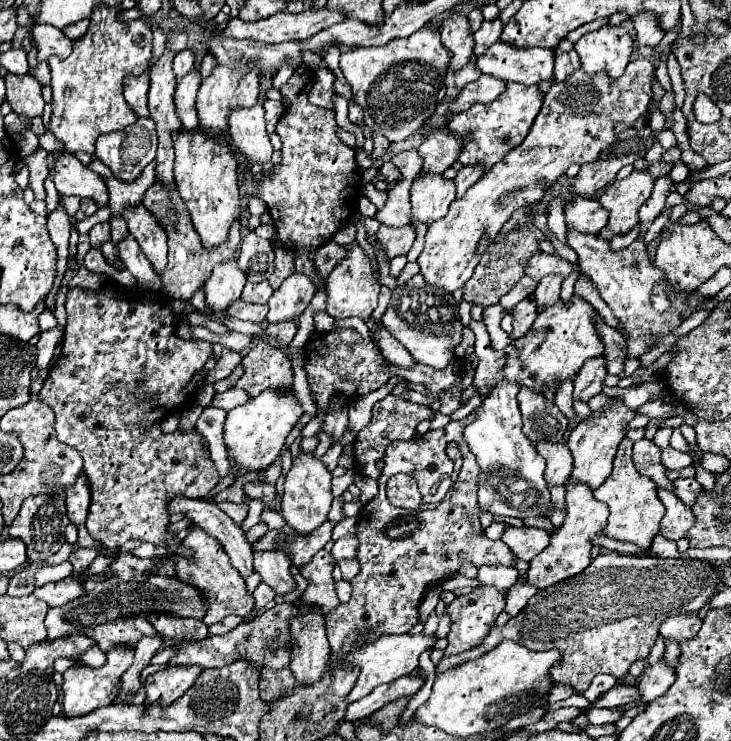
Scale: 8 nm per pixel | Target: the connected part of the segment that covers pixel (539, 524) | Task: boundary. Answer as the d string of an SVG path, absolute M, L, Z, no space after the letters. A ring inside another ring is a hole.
M536 516L533 518L522 519L522 522L526 526L541 528L541 529L544 529L550 533L557 532L557 530L554 529L554 526L551 523L551 521L545 517Z

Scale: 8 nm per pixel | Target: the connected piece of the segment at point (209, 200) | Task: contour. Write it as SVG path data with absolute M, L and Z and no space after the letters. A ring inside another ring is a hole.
M197 130L175 132L175 184L189 210L193 228L205 248L215 248L227 240L231 222L239 220L241 194L237 182L237 160L225 138L213 140Z

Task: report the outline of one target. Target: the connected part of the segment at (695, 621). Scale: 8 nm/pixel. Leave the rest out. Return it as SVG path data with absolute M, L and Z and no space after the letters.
M689 614L689 616L671 616L663 622L659 628L659 636L663 640L673 640L677 644L683 644L687 640L695 637L702 626L702 620L698 614Z

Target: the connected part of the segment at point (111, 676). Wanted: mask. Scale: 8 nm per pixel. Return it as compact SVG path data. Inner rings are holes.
M113 648L107 652L107 664L103 668L97 668L97 670L89 666L69 668L63 674L63 714L69 718L75 718L111 704L117 694L119 678L131 666L131 662L133 662L133 648Z

